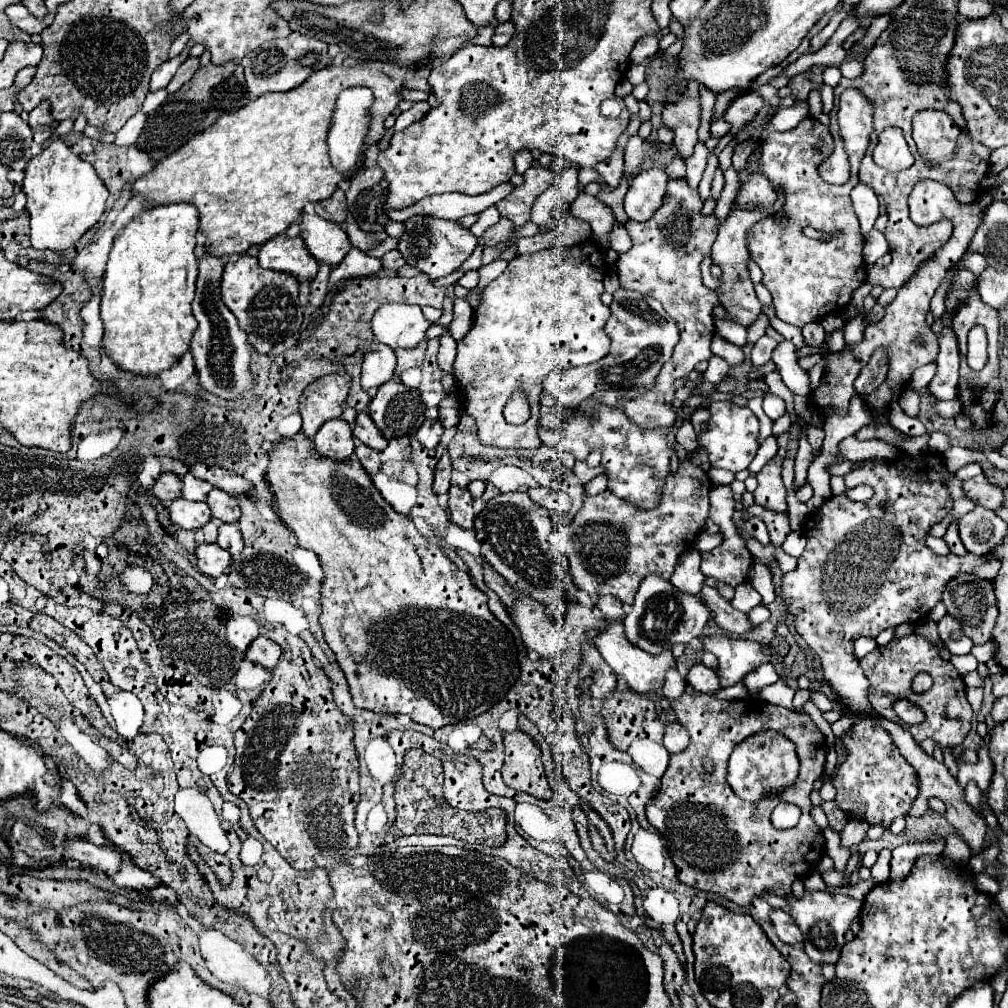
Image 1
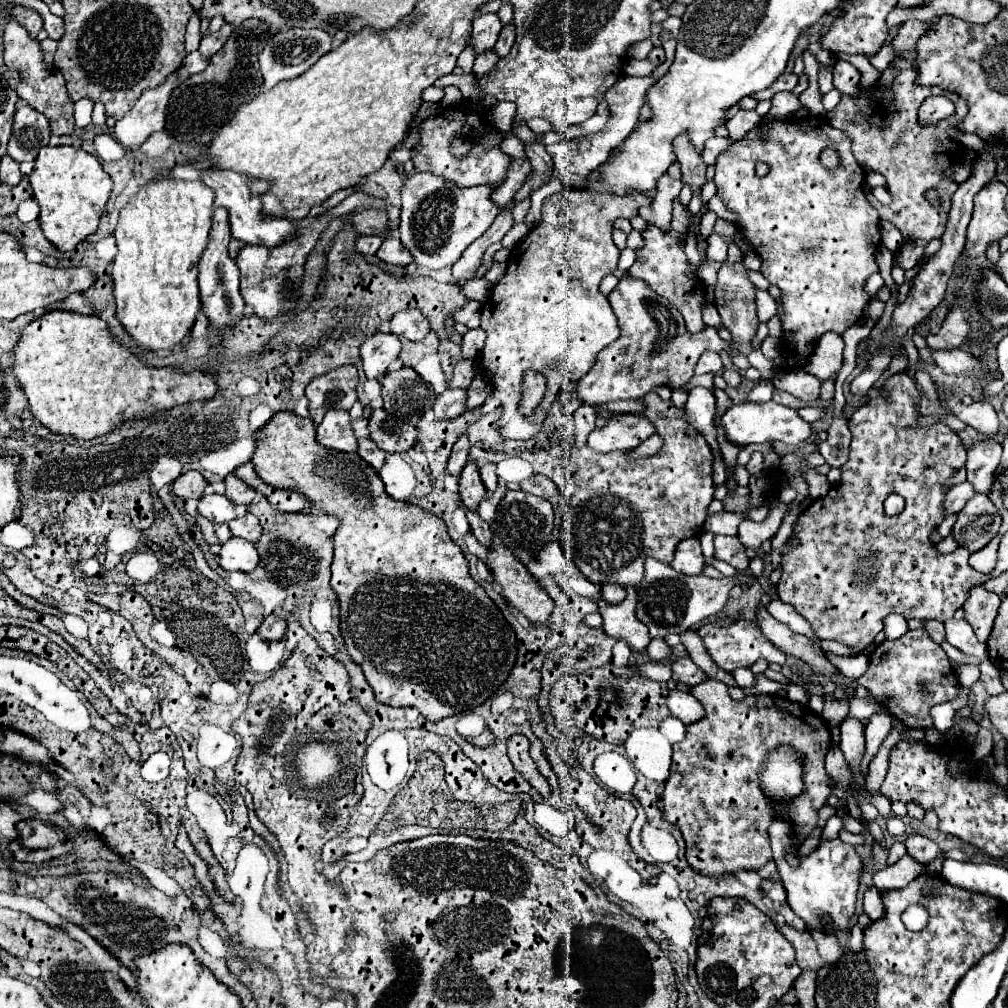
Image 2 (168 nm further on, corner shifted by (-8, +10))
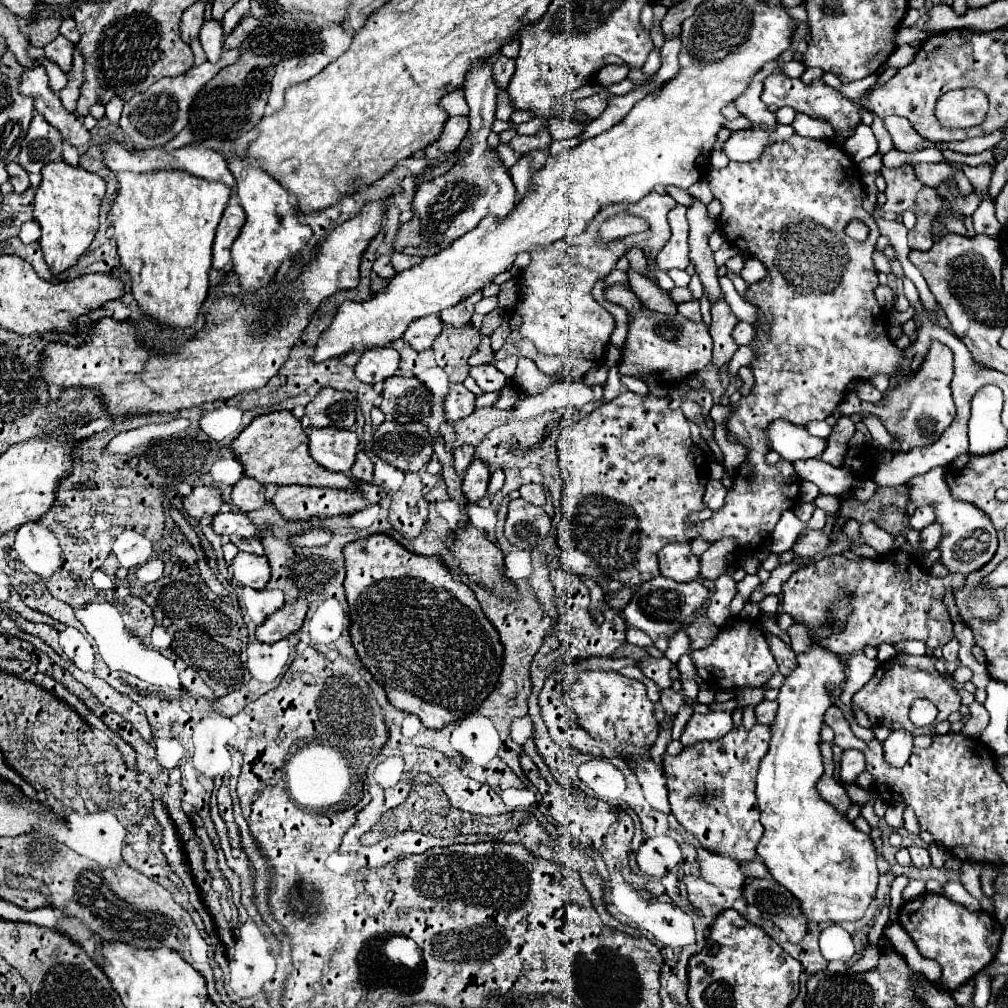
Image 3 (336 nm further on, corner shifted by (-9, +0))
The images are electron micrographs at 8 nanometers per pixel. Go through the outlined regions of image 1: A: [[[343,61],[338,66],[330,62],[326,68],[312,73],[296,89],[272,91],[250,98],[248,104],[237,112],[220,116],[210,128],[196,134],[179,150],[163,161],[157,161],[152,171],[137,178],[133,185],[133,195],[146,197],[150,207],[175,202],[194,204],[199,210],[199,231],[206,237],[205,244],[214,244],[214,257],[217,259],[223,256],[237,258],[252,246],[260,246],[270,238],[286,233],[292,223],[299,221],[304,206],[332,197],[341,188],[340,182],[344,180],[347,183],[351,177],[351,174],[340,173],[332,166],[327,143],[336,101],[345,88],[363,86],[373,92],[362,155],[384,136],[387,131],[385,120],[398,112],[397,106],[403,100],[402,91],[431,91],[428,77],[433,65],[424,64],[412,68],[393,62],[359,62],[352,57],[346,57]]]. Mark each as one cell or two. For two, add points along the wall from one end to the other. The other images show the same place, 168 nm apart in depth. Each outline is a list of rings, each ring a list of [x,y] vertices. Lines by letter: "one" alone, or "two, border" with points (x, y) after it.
A: one

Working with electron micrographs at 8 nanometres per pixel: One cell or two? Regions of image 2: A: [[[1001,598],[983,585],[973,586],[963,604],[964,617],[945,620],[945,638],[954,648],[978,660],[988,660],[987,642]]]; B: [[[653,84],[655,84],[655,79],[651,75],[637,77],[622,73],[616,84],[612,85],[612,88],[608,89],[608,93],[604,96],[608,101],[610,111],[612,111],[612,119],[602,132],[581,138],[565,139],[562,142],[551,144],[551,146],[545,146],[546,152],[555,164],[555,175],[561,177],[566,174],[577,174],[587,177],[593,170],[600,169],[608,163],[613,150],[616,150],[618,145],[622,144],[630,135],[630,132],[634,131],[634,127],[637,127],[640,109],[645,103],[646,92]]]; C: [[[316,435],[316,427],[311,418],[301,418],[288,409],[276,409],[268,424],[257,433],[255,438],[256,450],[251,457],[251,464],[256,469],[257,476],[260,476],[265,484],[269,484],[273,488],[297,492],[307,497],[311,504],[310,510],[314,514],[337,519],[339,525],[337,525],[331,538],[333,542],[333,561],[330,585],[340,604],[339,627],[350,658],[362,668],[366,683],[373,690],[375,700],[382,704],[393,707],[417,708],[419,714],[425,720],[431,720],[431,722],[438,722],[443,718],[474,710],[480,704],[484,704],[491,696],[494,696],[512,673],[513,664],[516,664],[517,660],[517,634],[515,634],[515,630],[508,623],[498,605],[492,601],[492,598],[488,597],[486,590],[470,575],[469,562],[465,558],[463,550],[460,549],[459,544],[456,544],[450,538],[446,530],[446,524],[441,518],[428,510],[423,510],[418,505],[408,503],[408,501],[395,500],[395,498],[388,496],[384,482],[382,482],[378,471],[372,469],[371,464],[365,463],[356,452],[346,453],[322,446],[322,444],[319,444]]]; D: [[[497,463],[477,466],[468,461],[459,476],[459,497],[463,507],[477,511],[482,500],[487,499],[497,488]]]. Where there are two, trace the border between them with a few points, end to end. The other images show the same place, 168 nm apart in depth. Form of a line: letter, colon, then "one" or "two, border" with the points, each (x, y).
A: two, border (963, 618), (971, 625), (975, 636), (984, 643)
B: one
C: one
D: two, border (479, 467), (478, 473), (488, 495)

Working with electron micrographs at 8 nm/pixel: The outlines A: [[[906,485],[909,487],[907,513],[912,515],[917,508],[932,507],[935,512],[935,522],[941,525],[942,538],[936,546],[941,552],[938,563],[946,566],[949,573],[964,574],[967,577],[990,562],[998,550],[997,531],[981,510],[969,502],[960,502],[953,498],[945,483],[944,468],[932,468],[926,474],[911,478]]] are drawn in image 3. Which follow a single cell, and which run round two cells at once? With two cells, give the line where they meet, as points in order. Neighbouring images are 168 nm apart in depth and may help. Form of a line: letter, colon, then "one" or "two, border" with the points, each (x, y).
A: one

